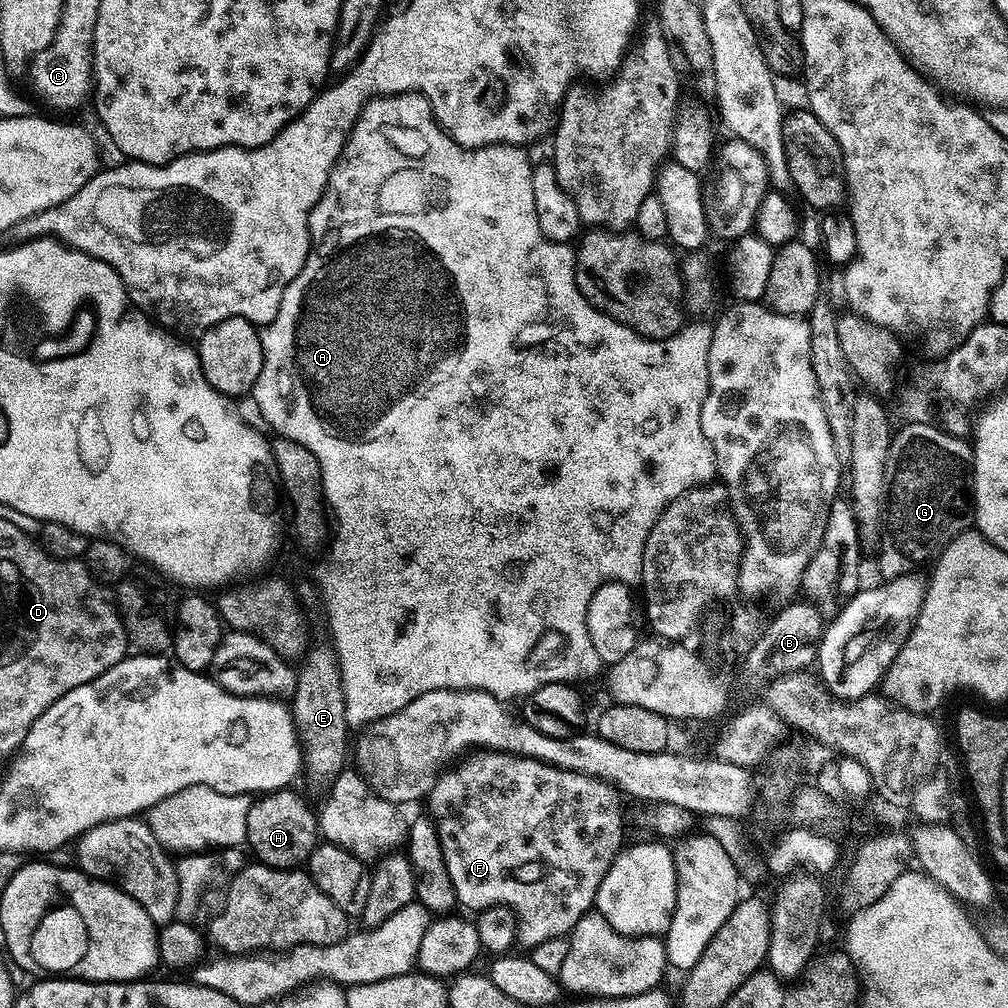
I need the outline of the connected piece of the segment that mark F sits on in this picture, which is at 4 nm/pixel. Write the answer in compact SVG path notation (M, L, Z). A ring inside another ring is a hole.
M476 750L461 762L457 768L441 771L436 777L426 797L427 815L436 826L436 833L442 846L442 854L446 858L446 870L450 870L450 882L454 882L457 901L461 905L479 910L495 904L504 904L516 916L516 944L524 950L536 948L542 942L559 936L567 937L573 926L582 919L595 905L598 886L602 878L606 878L606 870L616 861L621 852L624 840L624 808L620 805L621 793L616 785L598 776L587 776L582 772L571 772L566 768L556 768L530 756L512 756L509 752L497 750Z

